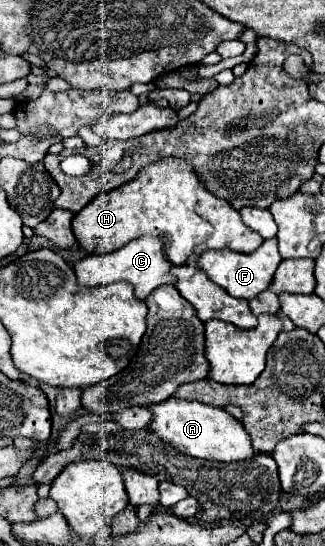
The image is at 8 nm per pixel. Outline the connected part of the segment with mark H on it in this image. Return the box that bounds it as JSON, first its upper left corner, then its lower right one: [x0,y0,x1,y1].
[72,157,264,265]

